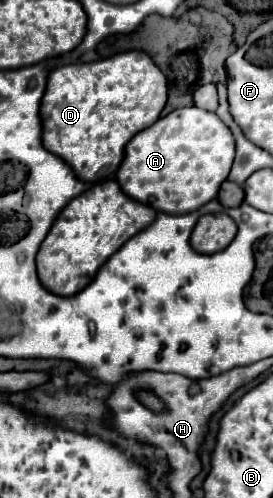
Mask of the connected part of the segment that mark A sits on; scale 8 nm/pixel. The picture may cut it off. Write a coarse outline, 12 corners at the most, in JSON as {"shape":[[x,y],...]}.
{"shape":[[179,108],[125,146],[117,182],[165,214],[213,200],[235,158],[213,112]]}

